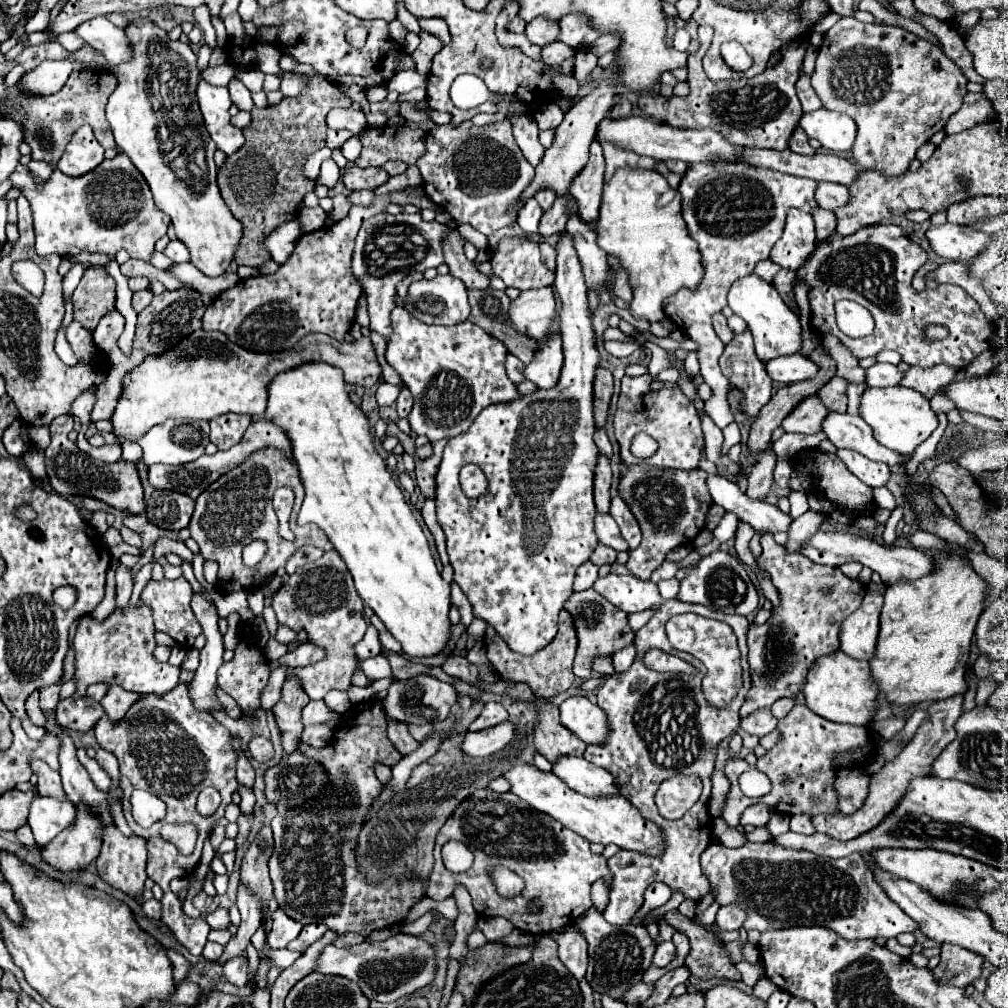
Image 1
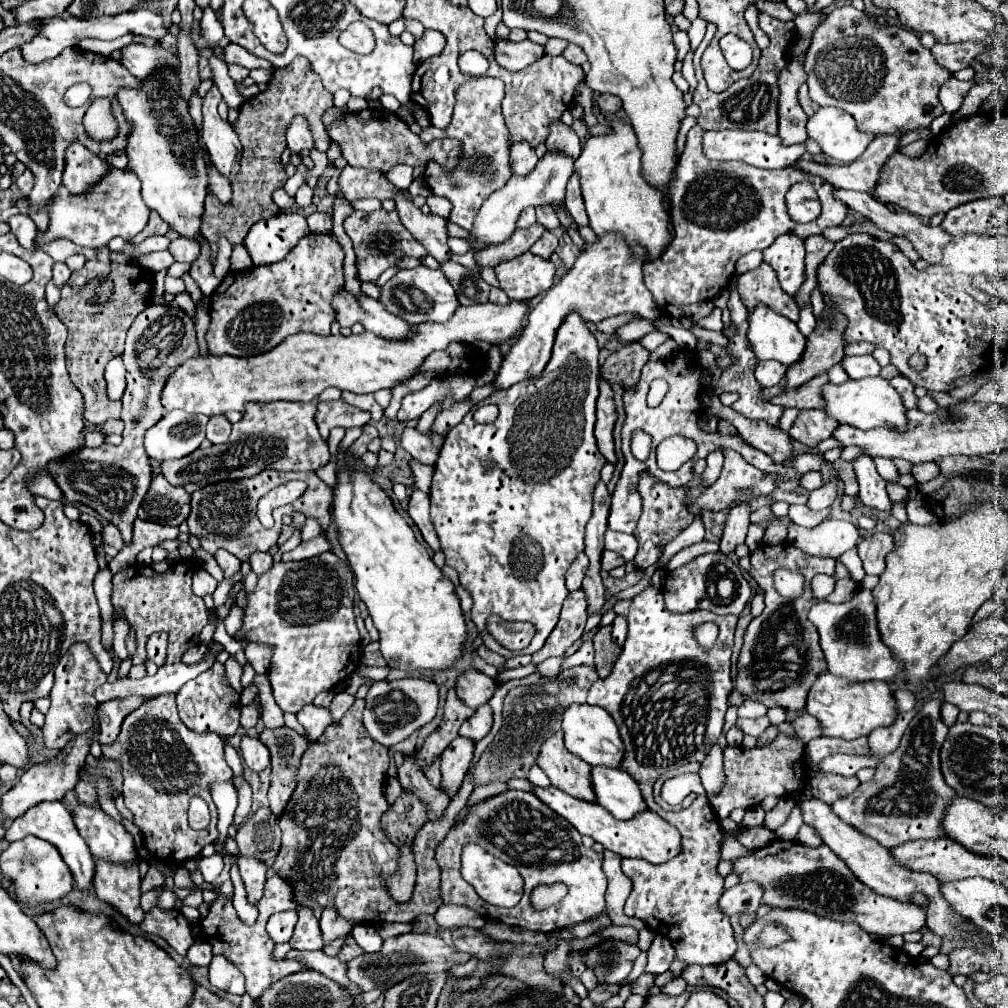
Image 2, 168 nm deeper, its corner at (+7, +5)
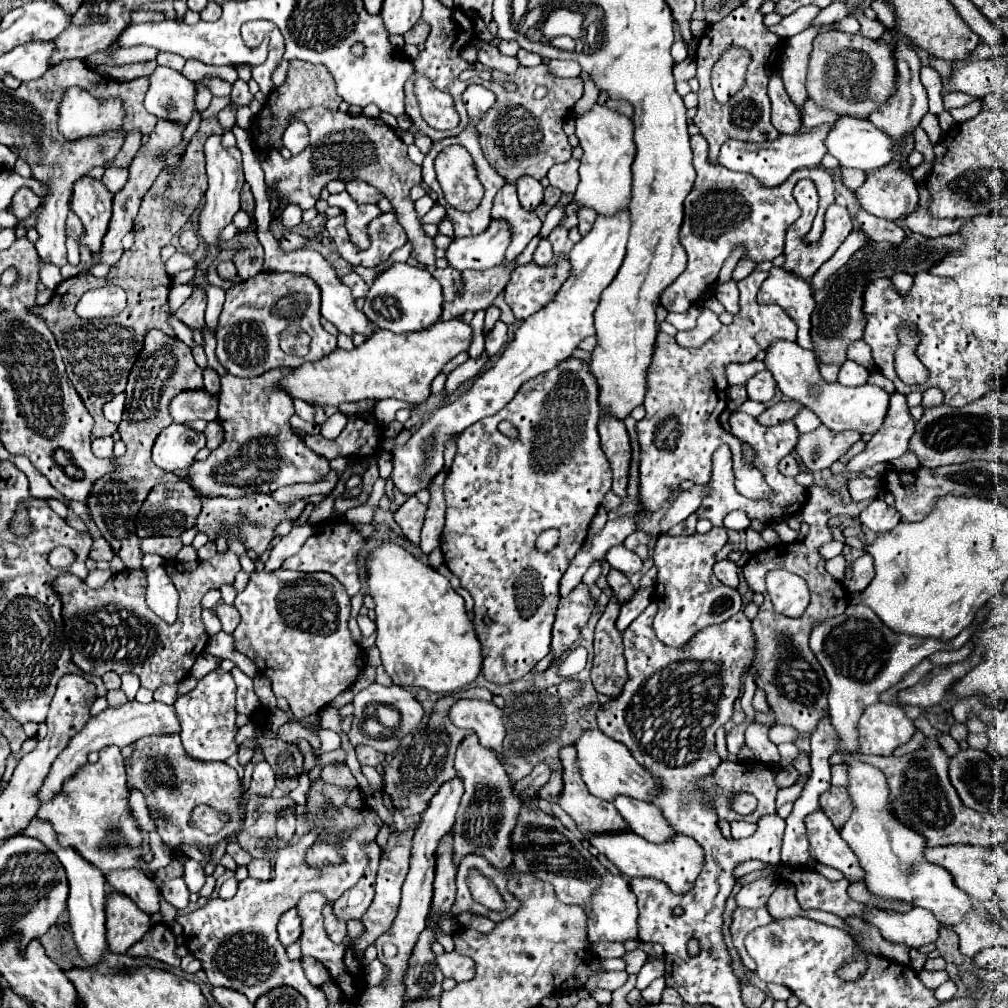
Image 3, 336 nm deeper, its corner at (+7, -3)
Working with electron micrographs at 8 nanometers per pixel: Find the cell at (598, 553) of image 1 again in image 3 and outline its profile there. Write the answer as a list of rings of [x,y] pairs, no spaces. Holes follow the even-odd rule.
[[[611,568],[609,576],[607,576],[607,582],[609,582],[609,586],[613,588],[613,594],[615,594],[615,598],[617,598],[617,604],[625,604],[625,602],[629,602],[629,600],[633,598],[635,588],[633,588],[631,582],[627,580],[627,576],[623,576],[623,572]]]

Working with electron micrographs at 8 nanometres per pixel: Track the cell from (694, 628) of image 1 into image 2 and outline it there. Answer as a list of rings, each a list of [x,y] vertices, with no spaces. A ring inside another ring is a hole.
[[[705,622],[705,624],[695,626],[693,636],[695,636],[697,644],[699,644],[699,646],[701,646],[705,652],[709,652],[709,650],[715,646],[715,642],[717,642],[719,628],[717,628],[713,622]]]

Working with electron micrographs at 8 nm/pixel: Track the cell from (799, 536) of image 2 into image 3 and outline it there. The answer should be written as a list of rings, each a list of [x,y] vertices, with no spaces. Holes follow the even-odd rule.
[[[831,540],[827,544],[821,546],[821,556],[825,556],[825,560],[831,560],[835,556],[839,556],[839,552],[843,552],[845,544],[843,542],[837,542],[837,540]]]

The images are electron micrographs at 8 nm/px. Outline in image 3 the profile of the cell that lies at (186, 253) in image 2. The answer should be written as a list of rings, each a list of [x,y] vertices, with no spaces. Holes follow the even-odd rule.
[[[185,230],[185,232],[181,234],[181,246],[185,248],[187,254],[191,254],[191,252],[197,248],[197,244],[199,244],[199,238],[195,236],[193,230]]]

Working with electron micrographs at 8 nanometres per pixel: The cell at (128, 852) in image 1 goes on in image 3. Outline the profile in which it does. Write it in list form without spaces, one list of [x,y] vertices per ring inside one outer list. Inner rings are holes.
[[[111,892],[107,896],[107,944],[115,954],[125,954],[153,926],[145,912],[139,912],[127,896]]]

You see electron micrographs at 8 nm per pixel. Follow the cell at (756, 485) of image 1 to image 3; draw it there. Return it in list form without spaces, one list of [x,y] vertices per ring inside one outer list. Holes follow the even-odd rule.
[[[723,560],[723,562],[717,562],[715,568],[713,568],[715,576],[729,588],[737,588],[739,586],[739,576],[737,576],[737,566],[729,560]]]

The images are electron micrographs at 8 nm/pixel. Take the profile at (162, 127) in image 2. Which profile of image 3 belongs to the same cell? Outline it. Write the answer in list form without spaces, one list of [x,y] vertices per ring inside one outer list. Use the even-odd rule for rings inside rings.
[[[195,288],[193,294],[175,312],[175,318],[181,320],[191,330],[203,330],[205,328],[205,324],[203,324],[203,292],[199,292]]]

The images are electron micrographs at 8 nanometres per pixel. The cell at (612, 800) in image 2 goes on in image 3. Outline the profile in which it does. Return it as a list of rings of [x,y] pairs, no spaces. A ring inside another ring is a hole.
[[[619,796],[619,800],[615,800],[613,804],[617,806],[619,814],[625,818],[629,828],[635,834],[643,836],[647,842],[663,844],[677,834],[673,826],[667,822],[667,818],[663,816],[661,808],[657,808],[655,804],[643,804],[627,796]]]

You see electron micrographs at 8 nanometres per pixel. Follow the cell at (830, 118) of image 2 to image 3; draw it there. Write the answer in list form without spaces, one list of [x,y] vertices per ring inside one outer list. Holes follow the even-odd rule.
[[[841,116],[835,124],[835,128],[831,128],[831,134],[827,134],[827,150],[829,154],[833,154],[839,162],[841,162],[841,168],[859,168],[859,170],[877,170],[881,166],[887,166],[891,160],[893,160],[893,140],[891,136],[887,136],[883,130],[879,130],[873,122],[869,120],[855,120],[855,118],[849,118],[849,116]]]

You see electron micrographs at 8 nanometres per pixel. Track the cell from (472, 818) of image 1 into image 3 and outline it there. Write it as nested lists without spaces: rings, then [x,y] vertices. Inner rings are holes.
[[[521,806],[519,822],[513,830],[513,850],[515,858],[511,868],[505,872],[495,872],[481,856],[465,856],[463,864],[457,870],[457,900],[453,906],[453,914],[471,910],[475,914],[481,914],[485,918],[491,918],[493,922],[505,920],[507,916],[515,914],[515,898],[507,892],[507,876],[513,872],[531,872],[535,878],[543,882],[551,882],[555,886],[555,894],[565,904],[579,904],[589,918],[589,942],[609,940],[609,942],[627,942],[627,940],[639,940],[639,924],[637,924],[637,898],[631,892],[629,880],[625,880],[621,874],[611,874],[587,848],[581,846],[581,842],[575,838],[573,832],[569,832],[557,818],[547,816],[543,810],[531,810],[529,806]],[[469,870],[479,870],[483,876],[491,878],[495,886],[499,888],[501,896],[505,896],[505,912],[493,912],[481,906],[473,900],[467,876]]]

